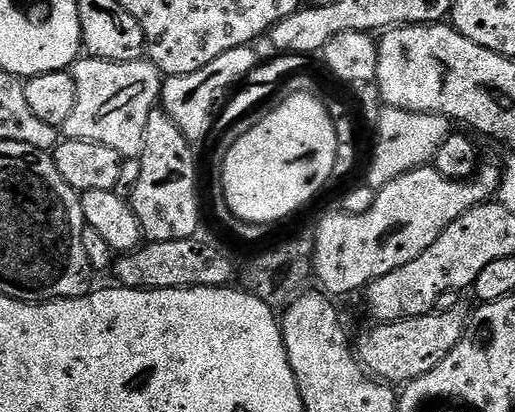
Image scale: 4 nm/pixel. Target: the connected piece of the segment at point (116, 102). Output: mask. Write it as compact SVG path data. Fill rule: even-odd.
M84 56L71 66L69 72L77 83L77 103L73 103L73 115L69 115L67 122L61 126L62 136L69 141L81 139L89 143L105 143L105 147L113 147L113 151L120 153L124 159L138 158L143 152L149 115L157 108L161 97L161 74L156 65L147 59L117 63Z

